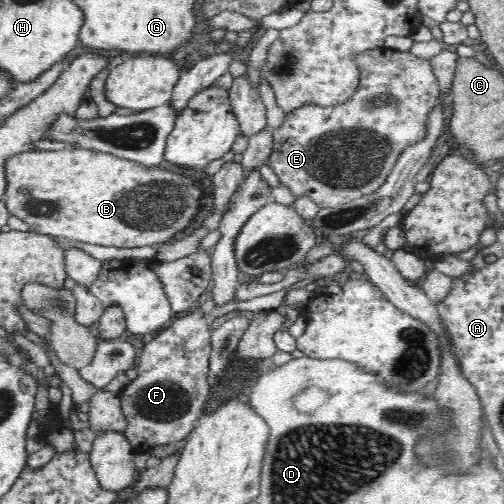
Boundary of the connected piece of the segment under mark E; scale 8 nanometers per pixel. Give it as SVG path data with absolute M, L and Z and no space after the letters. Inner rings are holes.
M383 47L356 56L356 65L360 73L359 86L348 101L328 108L306 104L285 113L282 124L268 130L271 149L265 158L266 166L278 176L280 187L288 189L295 198L309 198L319 208L346 204L378 191L402 151L426 138L426 122L439 102L438 79L430 63L412 52L396 52Z

